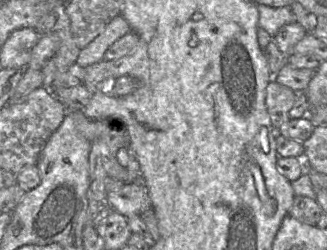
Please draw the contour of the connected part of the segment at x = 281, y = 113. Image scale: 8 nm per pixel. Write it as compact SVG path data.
M271 80L266 88L265 104L271 123L279 129L290 120L289 112L294 106L297 93L292 89Z

